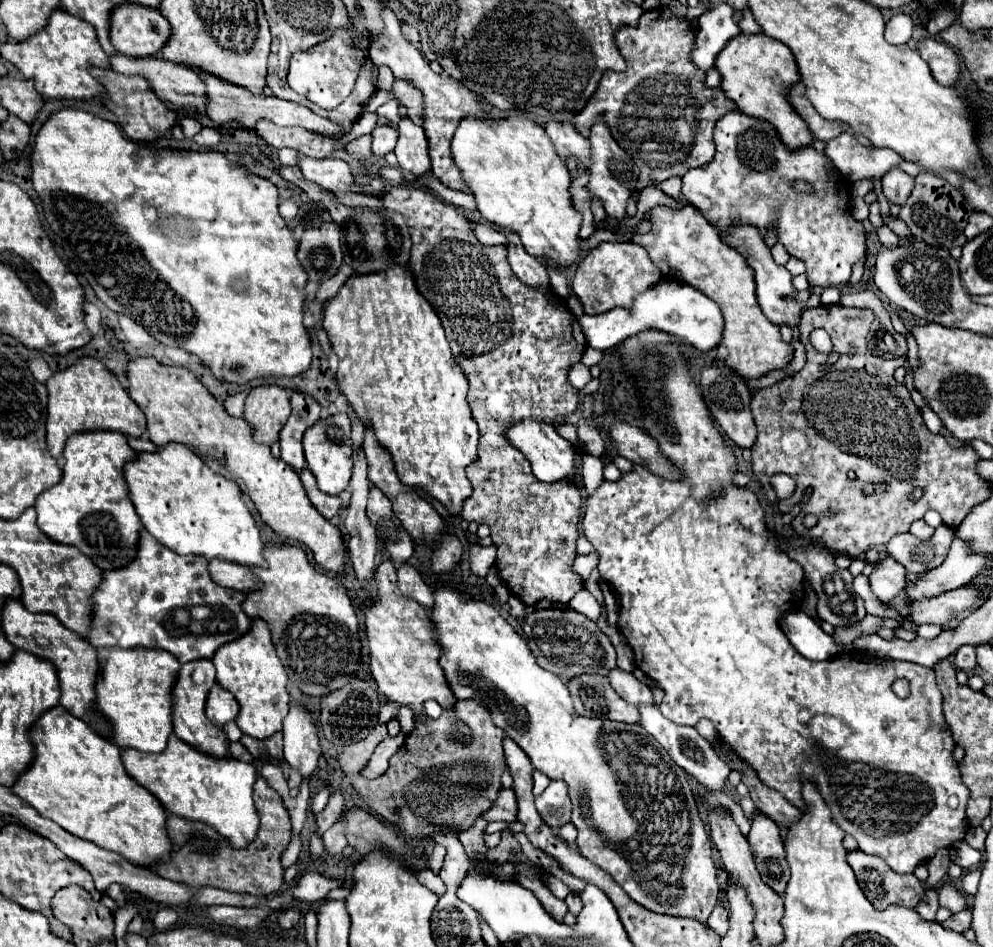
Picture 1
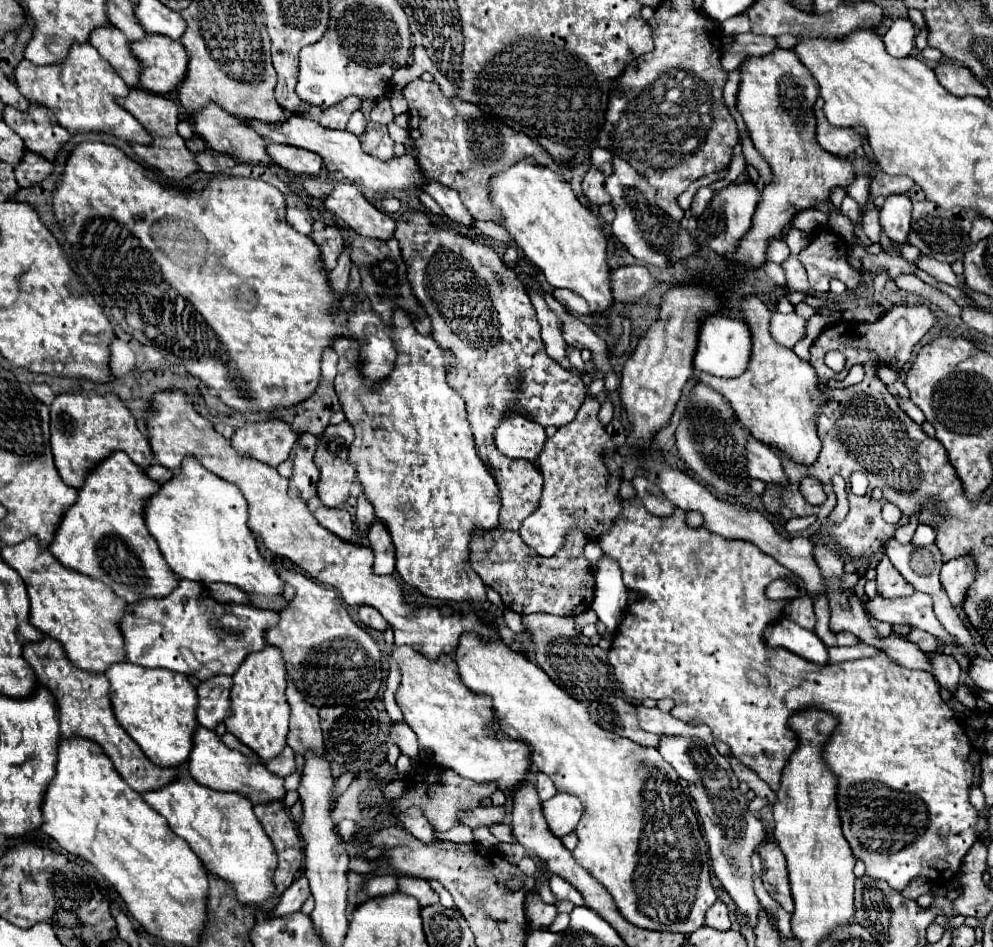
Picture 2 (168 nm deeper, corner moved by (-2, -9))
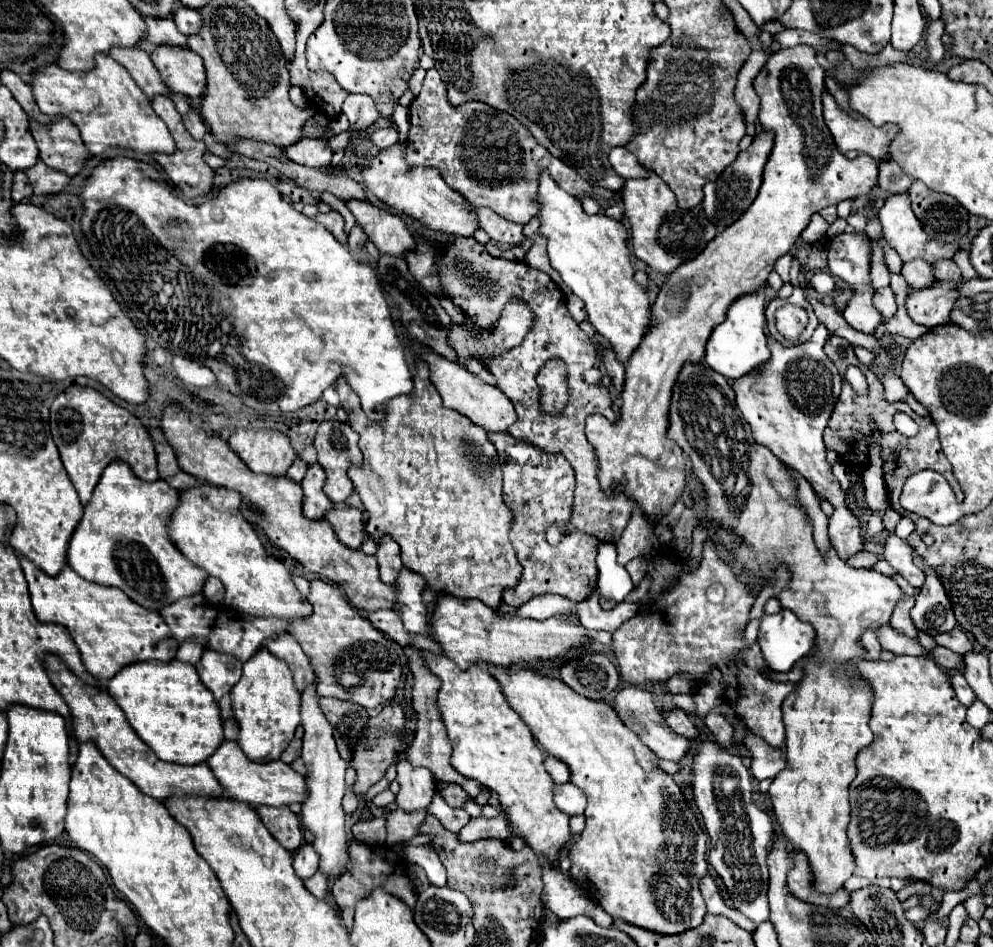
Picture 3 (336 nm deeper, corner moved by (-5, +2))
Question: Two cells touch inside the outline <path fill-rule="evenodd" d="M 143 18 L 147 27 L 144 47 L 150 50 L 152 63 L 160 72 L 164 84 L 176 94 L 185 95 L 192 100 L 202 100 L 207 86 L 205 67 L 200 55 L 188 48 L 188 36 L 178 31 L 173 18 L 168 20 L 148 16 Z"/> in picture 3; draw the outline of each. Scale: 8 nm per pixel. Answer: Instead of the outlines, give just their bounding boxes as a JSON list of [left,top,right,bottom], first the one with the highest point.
[[143,16,188,51],[150,45,207,100]]

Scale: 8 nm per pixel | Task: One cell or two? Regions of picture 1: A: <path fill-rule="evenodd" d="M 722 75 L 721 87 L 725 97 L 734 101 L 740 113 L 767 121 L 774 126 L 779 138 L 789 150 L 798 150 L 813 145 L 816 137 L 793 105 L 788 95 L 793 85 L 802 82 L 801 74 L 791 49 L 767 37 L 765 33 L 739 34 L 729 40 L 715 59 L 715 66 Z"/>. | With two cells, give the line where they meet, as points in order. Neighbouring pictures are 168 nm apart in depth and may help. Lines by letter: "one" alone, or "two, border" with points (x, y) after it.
A: one

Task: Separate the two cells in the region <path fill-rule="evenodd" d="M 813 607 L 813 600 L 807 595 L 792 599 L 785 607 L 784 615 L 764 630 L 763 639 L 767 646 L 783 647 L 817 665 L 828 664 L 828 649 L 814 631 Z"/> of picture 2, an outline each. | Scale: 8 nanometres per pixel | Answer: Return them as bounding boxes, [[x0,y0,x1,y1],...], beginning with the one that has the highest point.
[[784,595,816,630],[763,617,828,665]]

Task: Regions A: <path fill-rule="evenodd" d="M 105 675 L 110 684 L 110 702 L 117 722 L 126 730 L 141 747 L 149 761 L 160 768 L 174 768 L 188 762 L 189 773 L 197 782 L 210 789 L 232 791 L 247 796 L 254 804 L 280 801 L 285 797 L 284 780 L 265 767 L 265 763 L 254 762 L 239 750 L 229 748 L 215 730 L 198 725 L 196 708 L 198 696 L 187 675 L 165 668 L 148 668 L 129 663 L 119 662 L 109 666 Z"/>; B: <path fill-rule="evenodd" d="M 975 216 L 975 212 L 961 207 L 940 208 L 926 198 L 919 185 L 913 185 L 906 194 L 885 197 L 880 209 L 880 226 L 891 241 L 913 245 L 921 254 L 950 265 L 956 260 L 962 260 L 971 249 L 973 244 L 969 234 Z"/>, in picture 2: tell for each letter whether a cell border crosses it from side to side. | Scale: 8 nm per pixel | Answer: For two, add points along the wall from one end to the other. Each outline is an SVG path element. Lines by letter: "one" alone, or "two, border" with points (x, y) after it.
A: two, border (198, 725), (191, 734), (191, 749), (187, 756), (188, 761)
B: two, border (906, 194), (911, 202), (910, 227), (907, 234), (908, 242)

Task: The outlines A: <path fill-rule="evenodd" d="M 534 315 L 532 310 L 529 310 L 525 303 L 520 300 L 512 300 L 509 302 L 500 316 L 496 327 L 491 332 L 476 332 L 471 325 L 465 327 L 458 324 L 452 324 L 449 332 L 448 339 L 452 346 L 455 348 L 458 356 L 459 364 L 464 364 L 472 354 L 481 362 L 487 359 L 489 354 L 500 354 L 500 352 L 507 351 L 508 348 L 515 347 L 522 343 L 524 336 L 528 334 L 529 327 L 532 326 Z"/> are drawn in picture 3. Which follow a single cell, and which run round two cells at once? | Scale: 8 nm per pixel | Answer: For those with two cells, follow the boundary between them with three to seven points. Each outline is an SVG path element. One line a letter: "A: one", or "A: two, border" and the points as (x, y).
A: one

